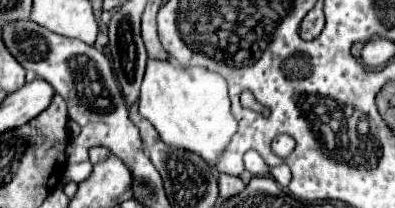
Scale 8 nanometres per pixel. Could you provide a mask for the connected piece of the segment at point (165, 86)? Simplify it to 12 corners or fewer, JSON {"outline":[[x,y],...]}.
{"outline":[[149,58],[139,112],[213,170],[237,130],[225,78]]}

